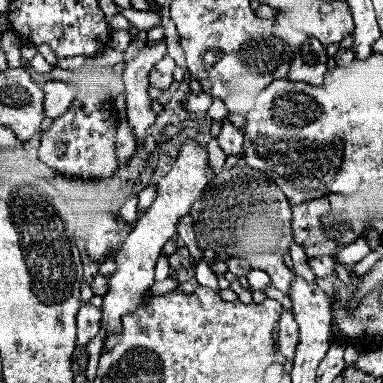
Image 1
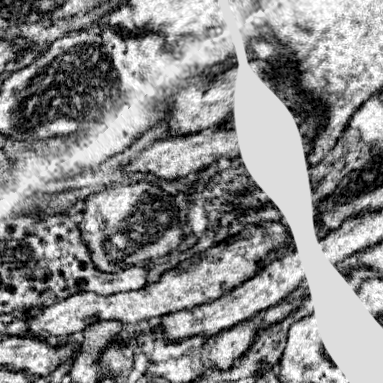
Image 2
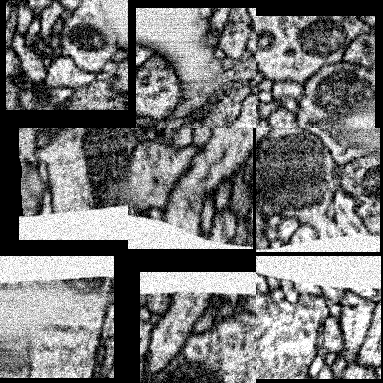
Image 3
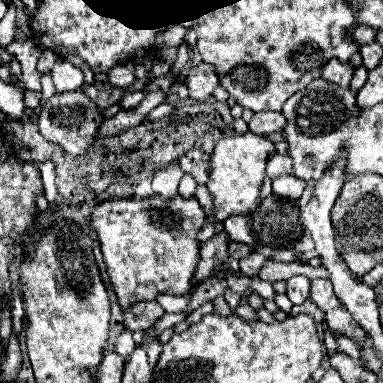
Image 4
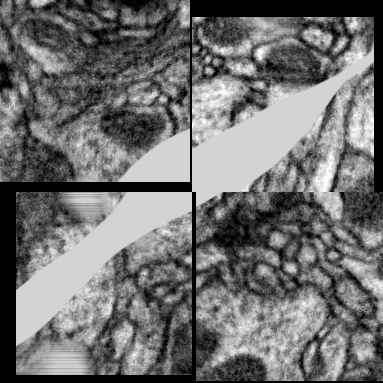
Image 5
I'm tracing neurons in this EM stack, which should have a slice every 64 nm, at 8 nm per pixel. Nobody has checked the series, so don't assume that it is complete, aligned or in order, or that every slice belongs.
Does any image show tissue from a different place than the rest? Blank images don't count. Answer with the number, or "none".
2

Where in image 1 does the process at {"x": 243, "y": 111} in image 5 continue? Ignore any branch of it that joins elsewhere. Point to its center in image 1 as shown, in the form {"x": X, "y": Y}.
{"x": 231, "y": 140}

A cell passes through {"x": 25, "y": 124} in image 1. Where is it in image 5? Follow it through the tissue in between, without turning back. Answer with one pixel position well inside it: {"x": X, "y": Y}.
{"x": 58, "y": 43}

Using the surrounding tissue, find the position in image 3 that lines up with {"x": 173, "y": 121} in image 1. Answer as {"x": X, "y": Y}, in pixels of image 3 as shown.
{"x": 239, "y": 84}

